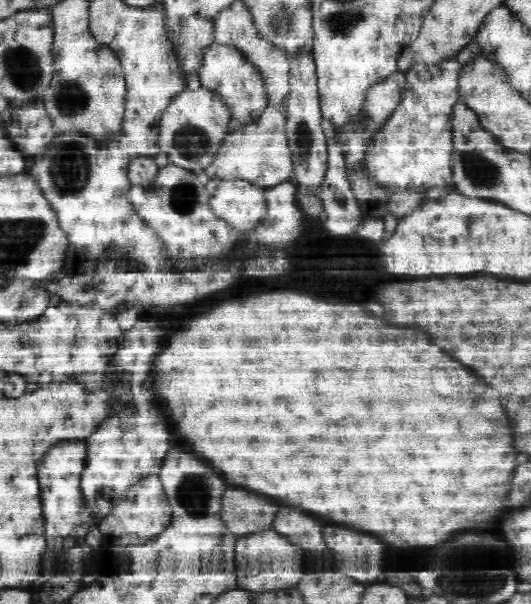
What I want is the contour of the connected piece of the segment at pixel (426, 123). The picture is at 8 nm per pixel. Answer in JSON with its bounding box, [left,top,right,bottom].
[346,58,460,196]

